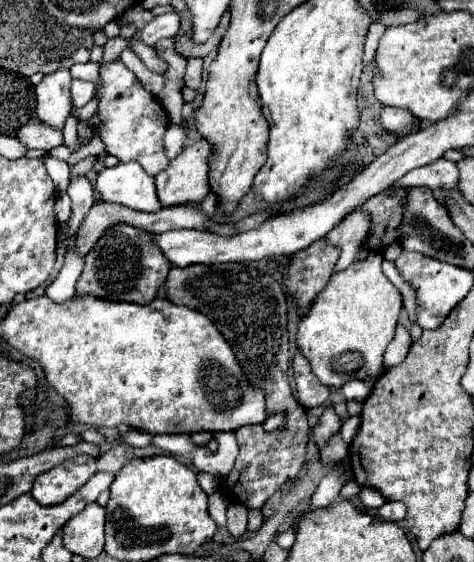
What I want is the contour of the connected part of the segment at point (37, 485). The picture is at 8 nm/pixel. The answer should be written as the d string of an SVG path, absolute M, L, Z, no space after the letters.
M77 455L67 459L37 477L31 489L31 497L41 505L57 505L65 501L65 497L73 495L73 491L77 491L85 481L89 481L95 471L97 463L91 455Z

